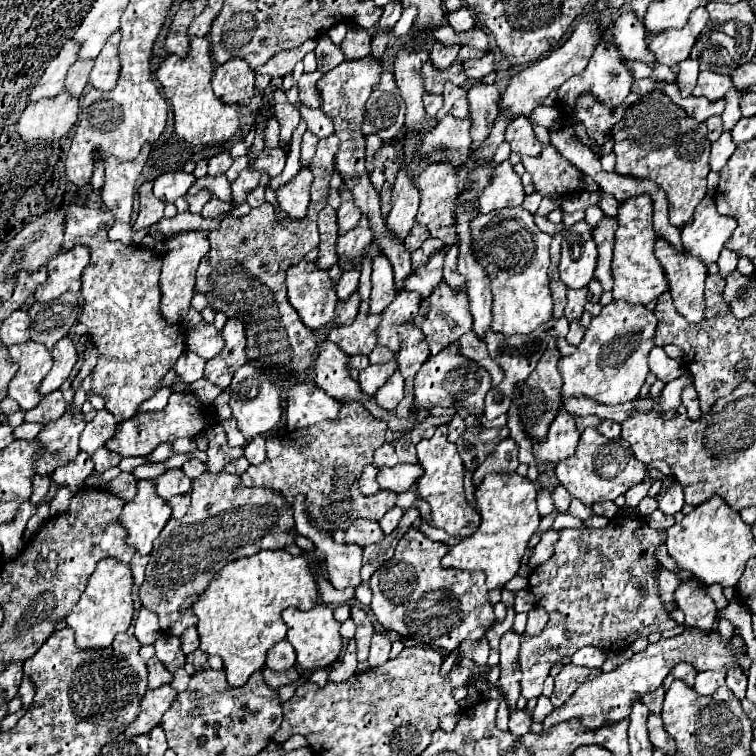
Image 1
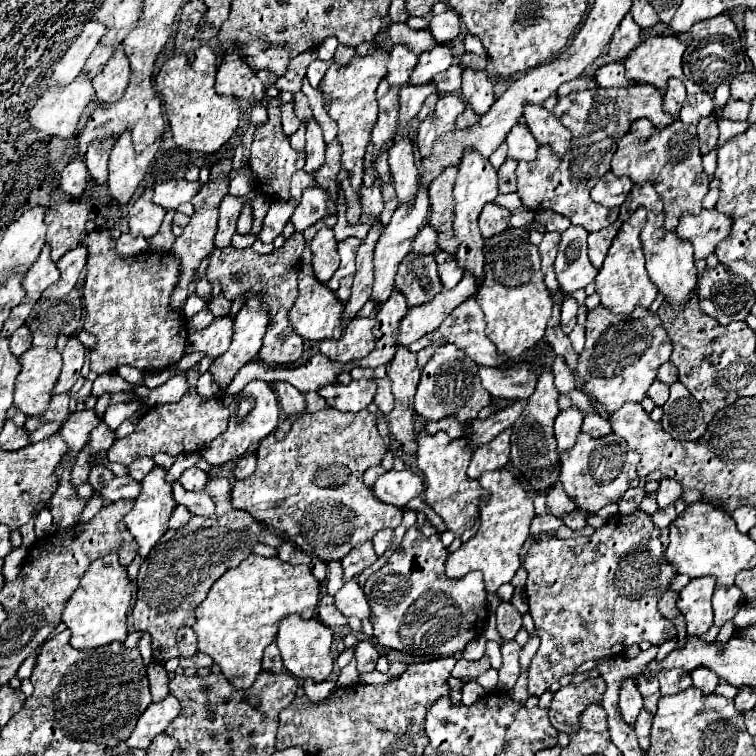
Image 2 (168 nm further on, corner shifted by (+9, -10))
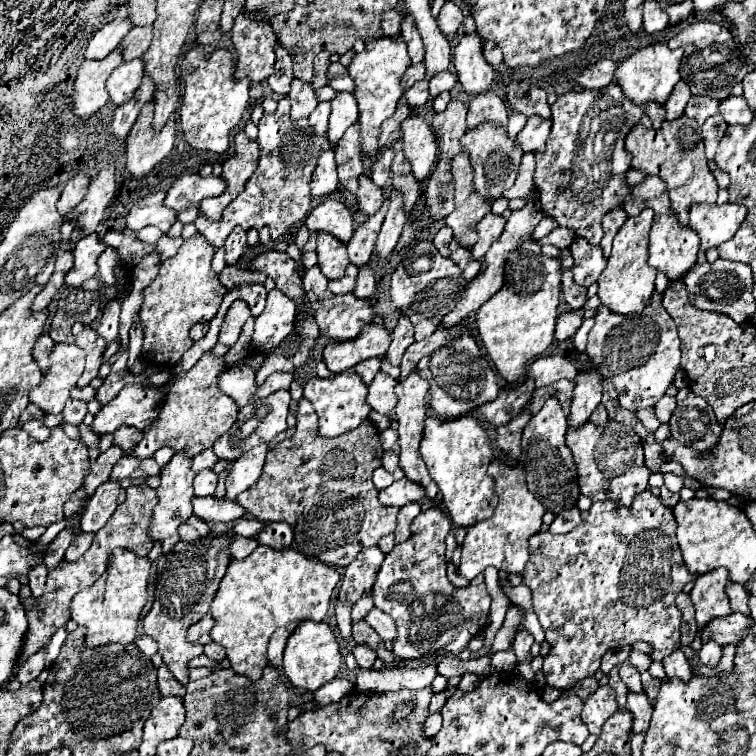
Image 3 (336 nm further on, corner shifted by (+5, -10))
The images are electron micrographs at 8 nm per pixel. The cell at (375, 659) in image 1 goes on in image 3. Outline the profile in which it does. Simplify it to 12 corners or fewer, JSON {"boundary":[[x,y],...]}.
{"boundary":[[354,646],[352,654],[362,670],[370,670],[376,652],[368,646]]}

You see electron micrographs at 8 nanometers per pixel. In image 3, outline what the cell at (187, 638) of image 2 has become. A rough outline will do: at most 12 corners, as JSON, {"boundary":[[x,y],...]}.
{"boundary":[[206,614],[202,620],[190,626],[188,640],[208,644],[212,616]]}

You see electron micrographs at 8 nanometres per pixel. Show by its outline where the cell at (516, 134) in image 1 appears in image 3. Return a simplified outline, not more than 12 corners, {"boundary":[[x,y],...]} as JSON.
{"boundary":[[528,118],[518,134],[522,150],[542,152],[552,120]]}

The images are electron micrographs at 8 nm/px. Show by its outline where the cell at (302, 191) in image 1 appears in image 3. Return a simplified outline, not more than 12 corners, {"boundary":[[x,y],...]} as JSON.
{"boundary":[[322,200],[308,216],[310,232],[348,244],[356,226],[348,206]]}

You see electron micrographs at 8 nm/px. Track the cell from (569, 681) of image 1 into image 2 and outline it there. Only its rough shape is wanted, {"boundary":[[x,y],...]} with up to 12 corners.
{"boundary":[[600,676],[556,690],[548,708],[552,726],[576,732],[586,706],[602,700]]}

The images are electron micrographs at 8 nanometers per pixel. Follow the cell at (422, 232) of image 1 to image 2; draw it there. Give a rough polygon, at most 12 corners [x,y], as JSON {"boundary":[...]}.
{"boundary":[[424,226],[412,240],[412,254],[436,252],[436,230]]}

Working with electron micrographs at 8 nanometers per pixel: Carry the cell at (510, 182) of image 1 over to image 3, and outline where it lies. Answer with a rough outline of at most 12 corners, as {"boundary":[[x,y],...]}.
{"boundary":[[496,214],[480,220],[478,242],[472,254],[484,264],[496,236],[504,230],[506,220]]}

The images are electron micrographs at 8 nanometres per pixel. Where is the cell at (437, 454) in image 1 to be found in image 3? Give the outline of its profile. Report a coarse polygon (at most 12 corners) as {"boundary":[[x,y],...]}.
{"boundary":[[428,416],[420,452],[458,526],[496,508],[474,416]]}

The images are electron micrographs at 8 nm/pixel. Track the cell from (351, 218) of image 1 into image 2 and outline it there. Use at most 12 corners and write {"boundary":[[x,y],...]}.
{"boundary":[[348,178],[340,188],[346,200],[346,220],[350,226],[360,222],[360,200]]}

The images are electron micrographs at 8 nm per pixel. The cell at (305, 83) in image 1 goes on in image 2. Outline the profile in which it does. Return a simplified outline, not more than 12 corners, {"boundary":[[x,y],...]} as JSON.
{"boundary":[[314,118],[306,126],[306,166],[310,174],[324,164],[322,128]]}

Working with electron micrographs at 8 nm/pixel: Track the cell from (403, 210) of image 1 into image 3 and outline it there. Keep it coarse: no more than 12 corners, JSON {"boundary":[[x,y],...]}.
{"boundary":[[420,114],[402,124],[402,148],[416,180],[438,160],[432,128]]}

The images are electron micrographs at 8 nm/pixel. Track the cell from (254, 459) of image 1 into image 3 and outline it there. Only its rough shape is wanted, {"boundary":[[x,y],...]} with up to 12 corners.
{"boundary":[[258,444],[236,460],[226,476],[226,498],[256,484],[268,444]]}

